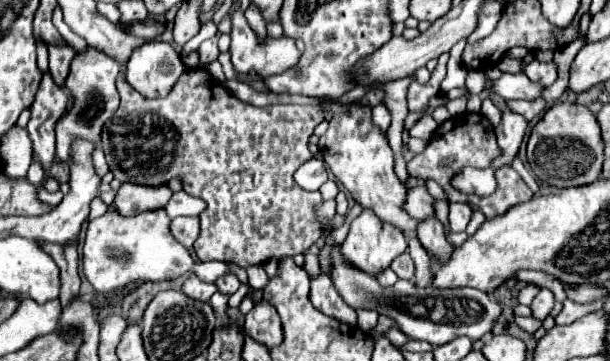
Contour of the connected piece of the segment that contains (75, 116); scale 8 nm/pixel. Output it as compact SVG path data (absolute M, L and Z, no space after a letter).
M86 46L84 52L78 52L70 64L70 74L64 82L64 88L70 92L72 104L62 114L62 118L58 120L58 126L56 126L56 158L66 162L72 142L78 138L88 140L88 142L96 142L92 162L94 162L96 174L100 178L108 172L108 164L106 164L104 152L100 148L100 132L102 132L104 122L118 110L118 104L120 104L120 96L116 90L116 76L118 74L120 74L120 64L114 58L110 58L108 54L102 54L102 50Z

